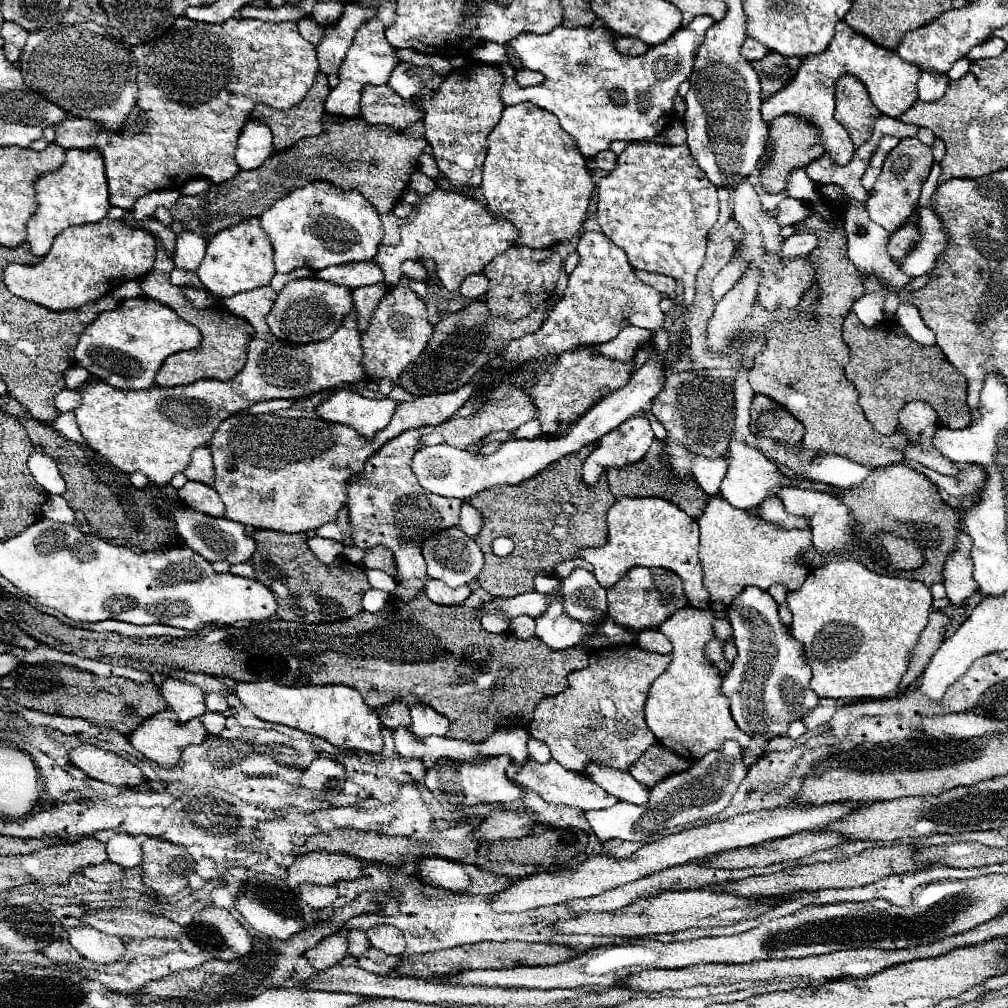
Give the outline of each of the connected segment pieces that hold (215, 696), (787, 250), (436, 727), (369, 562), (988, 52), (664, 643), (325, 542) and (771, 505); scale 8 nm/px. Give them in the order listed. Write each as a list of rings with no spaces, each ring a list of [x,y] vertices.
[[[211,692],[205,696],[205,704],[209,712],[221,712],[221,714],[229,714],[229,704],[225,700],[225,696],[221,692]]]
[[[793,234],[783,242],[783,248],[779,252],[779,258],[783,262],[789,262],[799,256],[807,256],[817,246],[817,238],[813,234]]]
[[[413,704],[411,706],[411,726],[409,730],[419,736],[419,738],[425,738],[425,736],[447,736],[447,730],[449,730],[449,720],[435,712],[431,706],[425,706],[425,704]]]
[[[373,546],[365,550],[365,558],[363,558],[363,566],[365,568],[375,568],[375,570],[383,570],[389,576],[395,576],[395,560],[389,548],[385,546]]]
[[[991,36],[987,42],[983,42],[977,48],[973,48],[973,52],[969,52],[967,58],[977,60],[977,58],[987,58],[987,56],[999,56],[1005,48],[1007,48],[1007,42],[1005,40]]]
[[[643,630],[641,638],[637,638],[637,644],[643,650],[651,650],[651,652],[659,652],[659,654],[669,654],[673,648],[673,644],[659,630]]]
[[[313,536],[307,540],[309,548],[313,550],[313,554],[325,562],[325,564],[331,564],[339,554],[343,554],[343,544],[337,542],[337,540],[329,540],[329,538],[319,538],[319,536]]]
[[[765,498],[765,502],[761,502],[759,510],[759,518],[769,522],[769,524],[779,524],[783,530],[793,530],[793,528],[807,528],[809,522],[805,522],[805,518],[795,518],[793,514],[789,514],[781,502],[781,498]]]

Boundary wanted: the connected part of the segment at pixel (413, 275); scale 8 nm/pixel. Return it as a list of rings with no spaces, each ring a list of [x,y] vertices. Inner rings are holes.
[[[405,260],[401,266],[403,278],[413,280],[413,282],[429,282],[429,274],[427,268],[419,262],[419,260]]]

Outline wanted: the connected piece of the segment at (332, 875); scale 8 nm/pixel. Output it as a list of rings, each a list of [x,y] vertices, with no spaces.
[[[309,852],[297,856],[295,862],[287,868],[287,882],[291,888],[299,886],[301,882],[331,886],[341,880],[357,880],[361,870],[361,858],[349,858],[349,854],[333,852]]]

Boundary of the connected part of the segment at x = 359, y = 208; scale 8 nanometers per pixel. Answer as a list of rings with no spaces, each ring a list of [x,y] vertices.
[[[309,182],[277,200],[261,214],[261,226],[273,244],[277,272],[295,268],[321,270],[327,266],[375,258],[383,240],[383,222],[377,208],[359,190],[341,190],[331,182]]]

